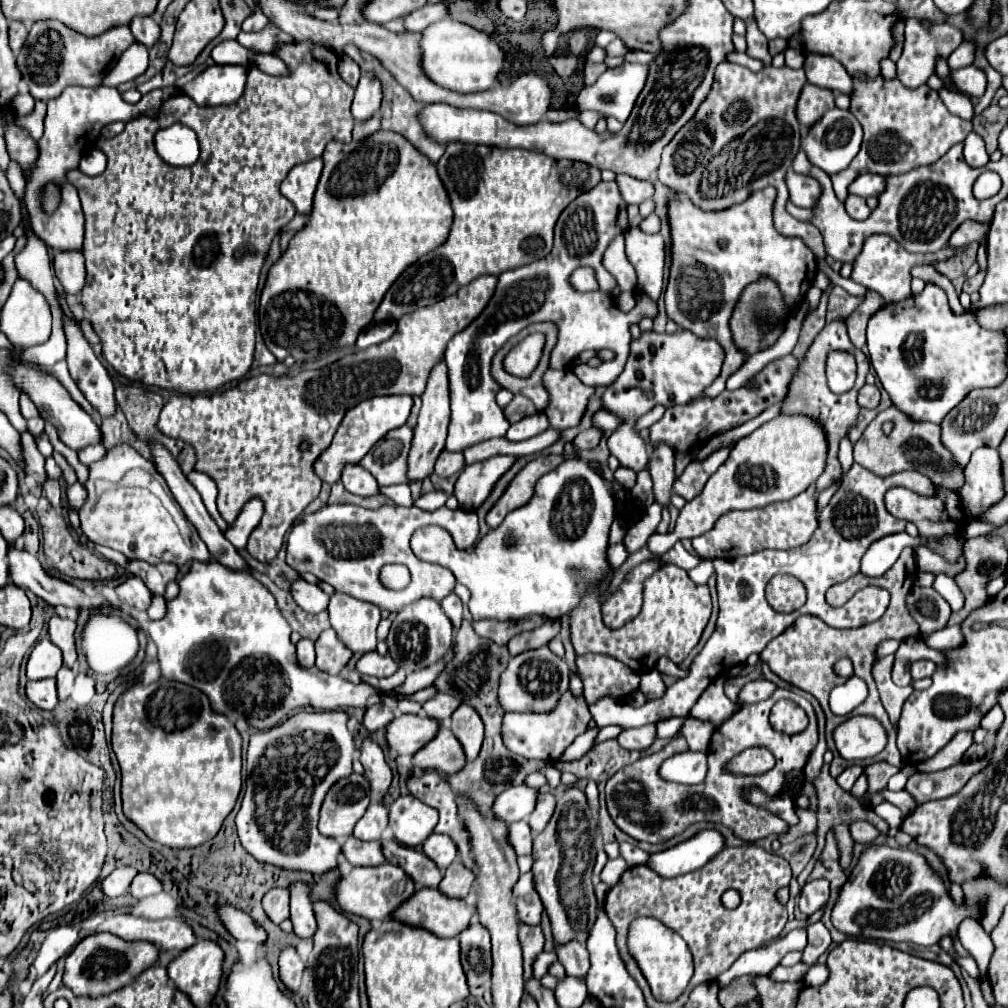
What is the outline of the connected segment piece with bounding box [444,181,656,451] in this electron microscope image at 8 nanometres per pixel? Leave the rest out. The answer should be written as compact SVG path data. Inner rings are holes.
M600 181L596 189L582 193L580 197L576 197L576 201L572 201L572 205L568 205L560 213L554 227L554 247L548 253L548 257L542 257L516 269L508 269L498 277L496 291L490 297L484 311L466 329L456 333L448 341L444 353L450 377L452 405L446 451L464 451L466 447L478 441L505 436L510 423L506 421L502 409L496 405L496 393L500 391L500 385L490 373L492 357L512 335L520 333L530 323L552 321L554 325L558 325L558 343L554 345L550 355L552 369L566 369L572 363L572 359L582 351L612 349L612 361L604 361L594 369L587 364L581 364L572 371L580 381L584 381L590 387L609 386L617 379L630 353L632 335L628 327L632 323L638 323L642 317L656 315L656 301L644 295L648 291L648 285L638 285L642 293L636 293L636 307L630 313L619 313L619 308L613 304L610 289L616 287L616 281L602 267L602 253L612 241L612 237L624 233L626 229L626 209L618 185L614 181ZM578 267L594 269L596 281L600 285L598 291L582 293L570 285L570 275ZM604 309L608 309L608 313L604 313Z

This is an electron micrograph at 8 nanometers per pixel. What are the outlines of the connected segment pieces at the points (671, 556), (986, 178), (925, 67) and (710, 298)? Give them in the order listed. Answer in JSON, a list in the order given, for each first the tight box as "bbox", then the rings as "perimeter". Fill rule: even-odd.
[{"bbox":[662,541,700,569],"perimeter":[[[678,541],[668,553],[664,553],[662,555],[662,563],[674,563],[674,565],[678,565],[678,567],[682,567],[682,569],[694,569],[698,563],[700,563],[700,557],[694,557],[694,555],[690,555],[684,547],[682,547],[682,543]]]},{"bbox":[973,171,1002,200],"perimeter":[[[985,171],[975,181],[973,185],[973,194],[983,200],[999,192],[1002,186],[999,175],[992,171]]]},{"bbox":[896,19,962,87],"perimeter":[[[906,19],[906,43],[902,57],[896,61],[896,77],[906,87],[918,87],[924,85],[926,79],[936,73],[936,62],[938,57],[947,59],[954,47],[962,43],[962,33],[946,23],[932,23],[932,29],[926,31],[918,19]]]},{"bbox":[664,187,816,397],"perimeter":[[[772,187],[760,189],[740,205],[732,205],[716,213],[698,209],[688,201],[688,197],[684,197],[684,193],[674,193],[668,201],[672,263],[664,291],[666,315],[682,329],[704,339],[716,339],[724,345],[720,377],[716,377],[710,389],[704,391],[704,397],[720,395],[726,379],[746,361],[746,355],[734,347],[728,327],[728,319],[740,291],[760,275],[768,275],[780,285],[786,301],[796,305],[804,299],[816,277],[816,259],[812,251],[798,237],[784,237],[774,229],[774,203],[776,189]],[[758,241],[762,241],[762,245]]]}]

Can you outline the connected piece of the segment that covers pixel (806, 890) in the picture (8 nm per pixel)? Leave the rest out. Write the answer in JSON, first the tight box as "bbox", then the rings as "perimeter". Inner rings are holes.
{"bbox":[798,879,830,915],"perimeter":[[[818,879],[818,881],[808,881],[802,891],[800,891],[800,901],[798,907],[804,915],[812,915],[814,911],[818,911],[826,901],[830,899],[830,883],[826,879]]]}

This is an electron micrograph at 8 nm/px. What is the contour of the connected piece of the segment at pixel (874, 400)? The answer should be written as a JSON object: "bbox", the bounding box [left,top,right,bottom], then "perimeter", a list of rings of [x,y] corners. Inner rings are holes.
{"bbox":[858,385,880,409],"perimeter":[[[864,385],[858,391],[858,405],[862,409],[876,409],[878,401],[880,401],[880,391],[876,385]]]}

